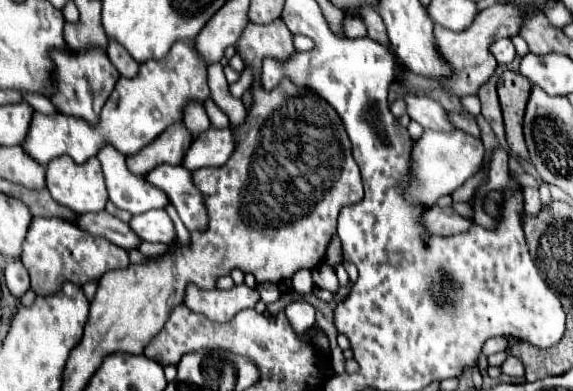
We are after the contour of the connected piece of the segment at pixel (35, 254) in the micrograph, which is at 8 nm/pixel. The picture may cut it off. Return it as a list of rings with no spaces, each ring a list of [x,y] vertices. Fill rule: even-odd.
[[[34,218],[28,230],[28,238],[24,240],[22,264],[30,274],[32,290],[38,296],[46,296],[56,292],[62,282],[74,280],[76,284],[86,284],[90,280],[98,280],[104,272],[126,268],[130,264],[128,252],[124,248],[112,246],[106,238],[96,238],[92,234],[84,234],[84,230],[76,228],[72,222],[62,218]]]

